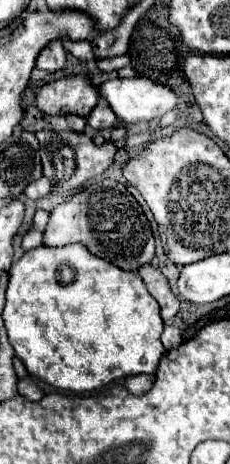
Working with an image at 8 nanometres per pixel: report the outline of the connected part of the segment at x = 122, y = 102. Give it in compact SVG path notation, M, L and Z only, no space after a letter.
M115 78L115 80L107 80L107 82L97 86L97 92L99 92L99 96L103 100L107 100L107 104L111 106L115 116L125 126L131 126L131 124L137 124L137 122L159 120L163 114L173 110L175 104L177 104L177 96L169 88L165 88L161 84L155 84L155 82L147 80L147 78Z

